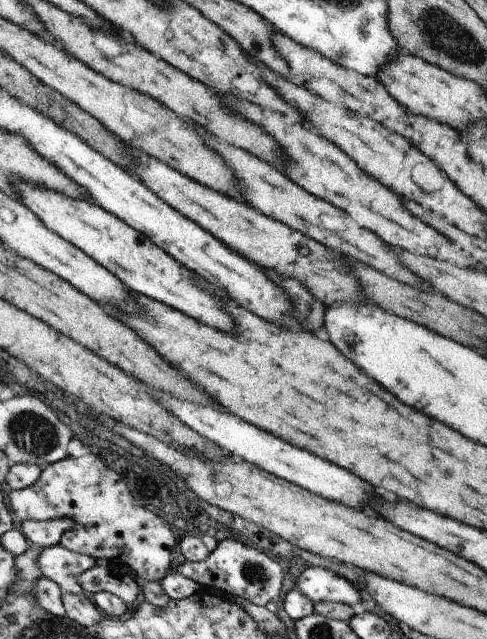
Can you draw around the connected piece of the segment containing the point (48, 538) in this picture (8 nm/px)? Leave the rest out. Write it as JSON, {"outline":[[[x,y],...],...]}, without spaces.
{"outline":[[[69,518],[48,521],[25,520],[21,523],[20,531],[24,534],[26,540],[44,549],[58,545],[63,532],[75,530],[75,528],[76,522],[69,520]]]}

